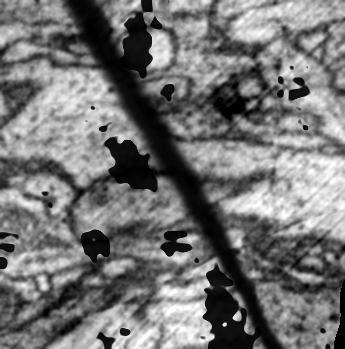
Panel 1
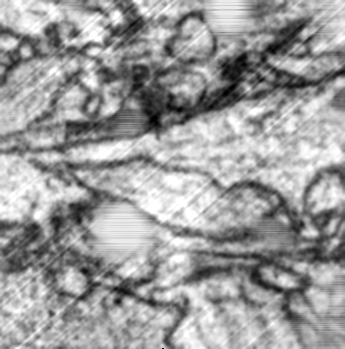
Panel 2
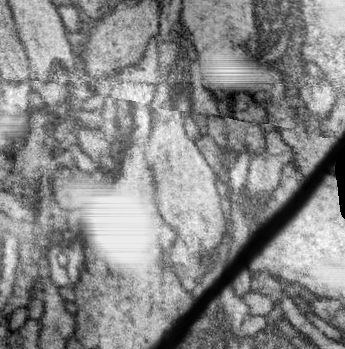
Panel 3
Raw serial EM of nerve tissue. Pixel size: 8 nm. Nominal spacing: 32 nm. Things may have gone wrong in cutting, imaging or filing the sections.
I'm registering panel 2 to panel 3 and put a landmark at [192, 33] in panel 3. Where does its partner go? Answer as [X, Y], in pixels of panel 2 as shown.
[19, 165]

